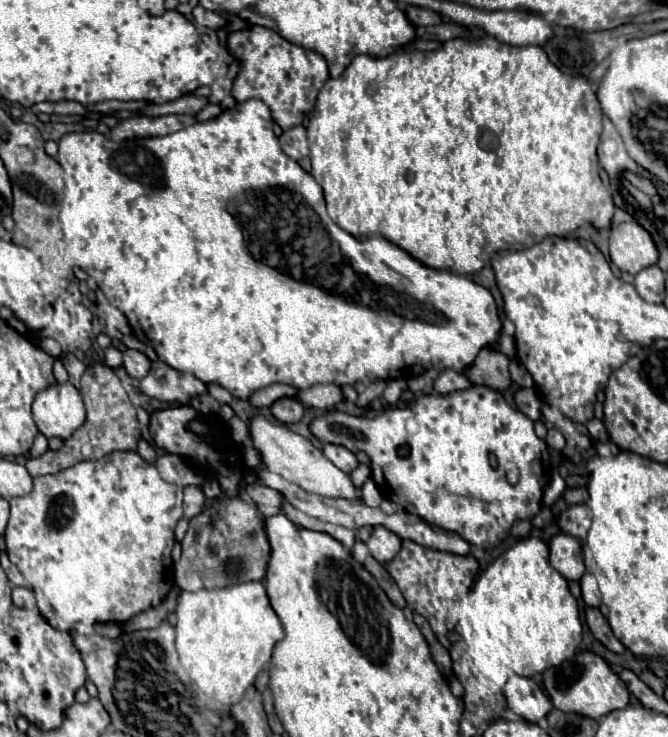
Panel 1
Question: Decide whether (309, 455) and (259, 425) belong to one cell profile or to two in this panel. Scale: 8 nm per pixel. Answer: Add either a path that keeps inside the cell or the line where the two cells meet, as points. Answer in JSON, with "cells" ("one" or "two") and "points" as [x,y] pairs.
{"cells":"one","points":[[279,440]]}

